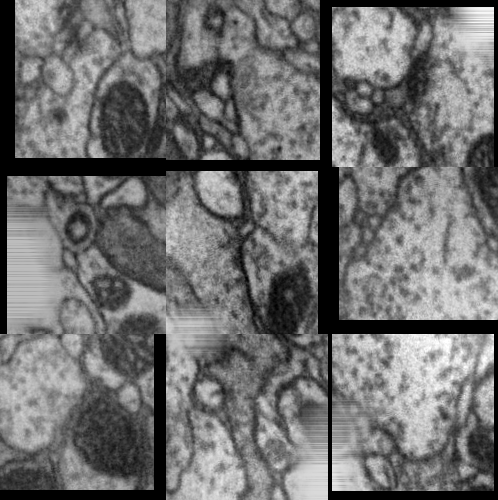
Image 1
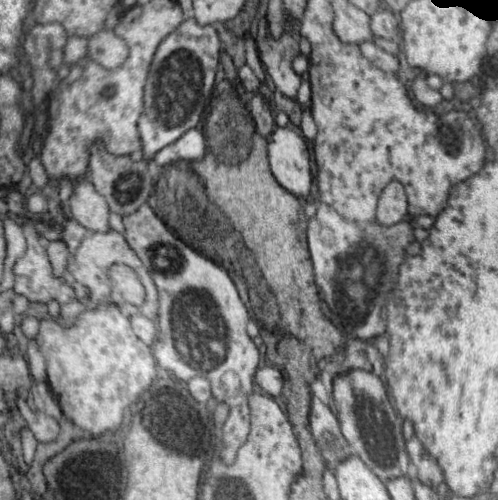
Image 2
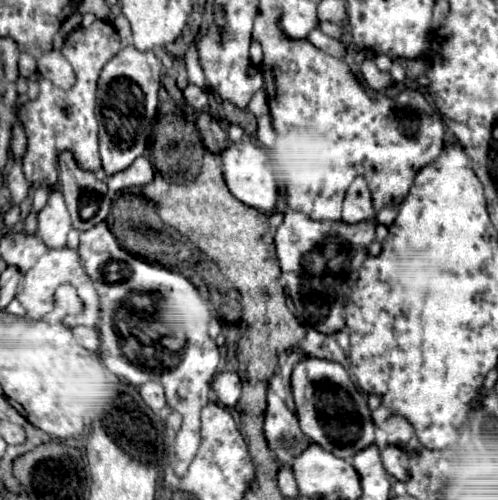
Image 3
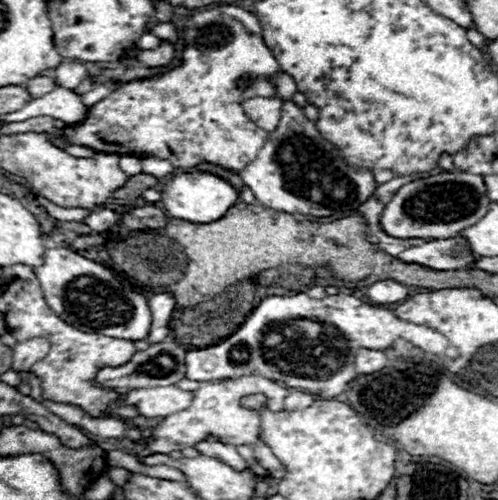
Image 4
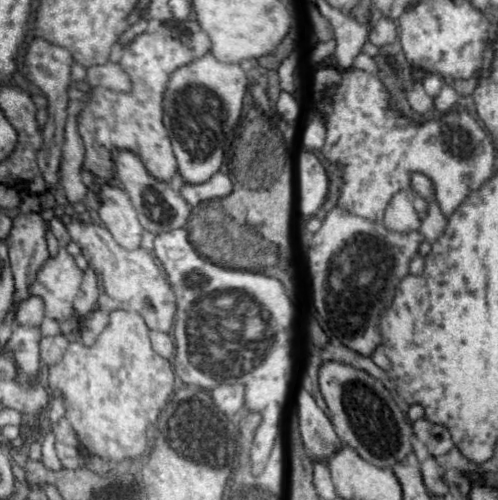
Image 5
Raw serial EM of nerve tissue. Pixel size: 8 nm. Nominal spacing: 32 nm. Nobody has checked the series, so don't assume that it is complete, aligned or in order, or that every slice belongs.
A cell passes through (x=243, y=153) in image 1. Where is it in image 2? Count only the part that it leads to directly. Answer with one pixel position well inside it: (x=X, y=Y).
(x=309, y=129)

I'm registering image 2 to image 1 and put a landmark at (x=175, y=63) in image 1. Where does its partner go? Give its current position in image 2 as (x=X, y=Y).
(x=258, y=34)

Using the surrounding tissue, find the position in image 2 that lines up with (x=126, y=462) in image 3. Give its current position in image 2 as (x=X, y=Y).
(x=166, y=454)

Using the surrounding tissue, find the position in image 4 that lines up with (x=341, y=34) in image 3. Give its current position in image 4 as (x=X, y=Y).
(x=101, y=72)

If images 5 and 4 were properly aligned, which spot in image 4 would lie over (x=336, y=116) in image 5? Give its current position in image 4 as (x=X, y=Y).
(x=141, y=139)

